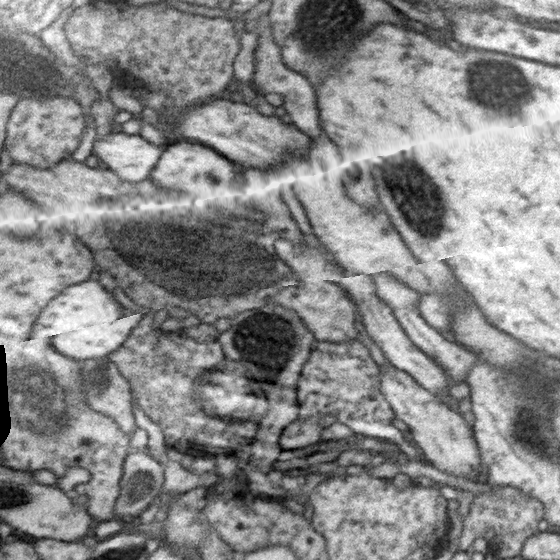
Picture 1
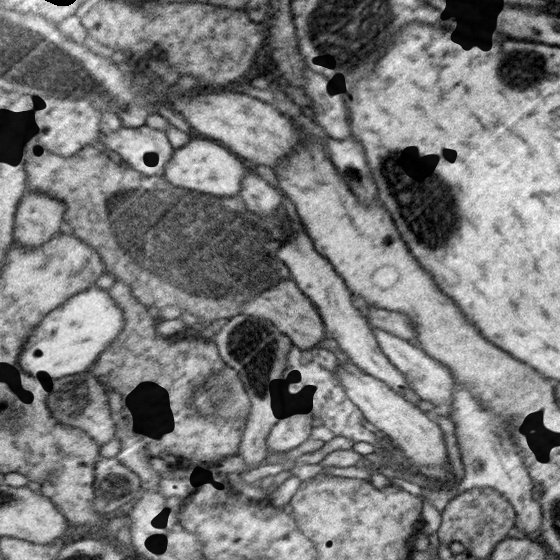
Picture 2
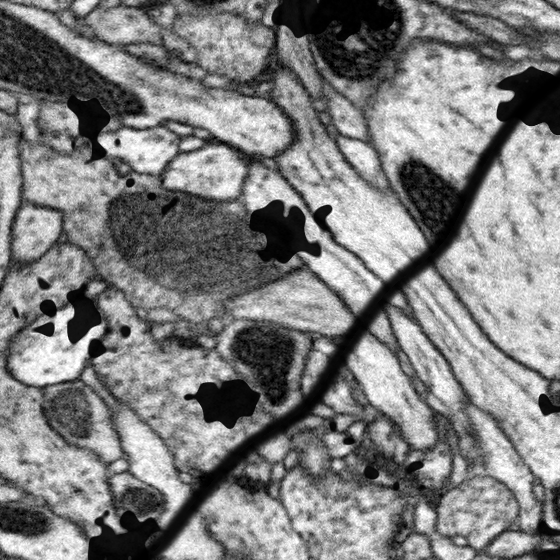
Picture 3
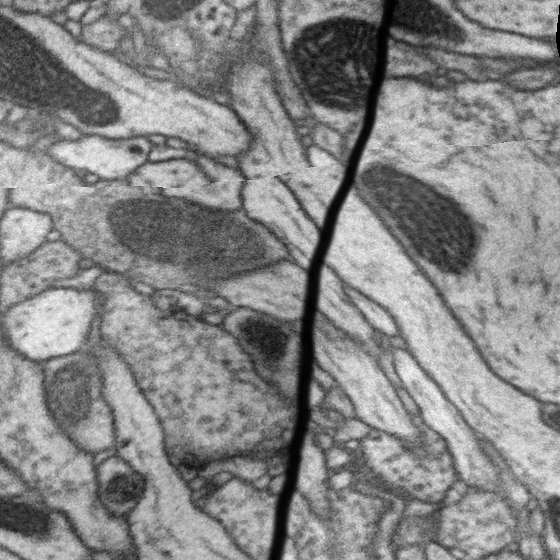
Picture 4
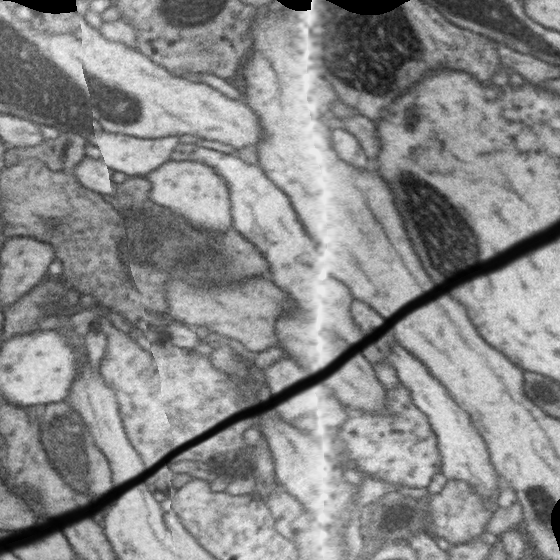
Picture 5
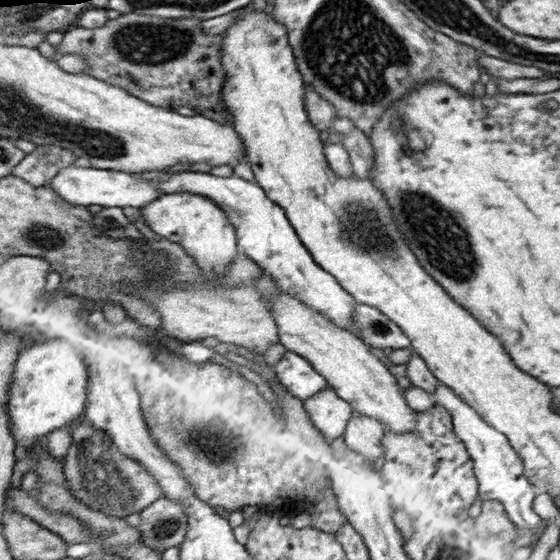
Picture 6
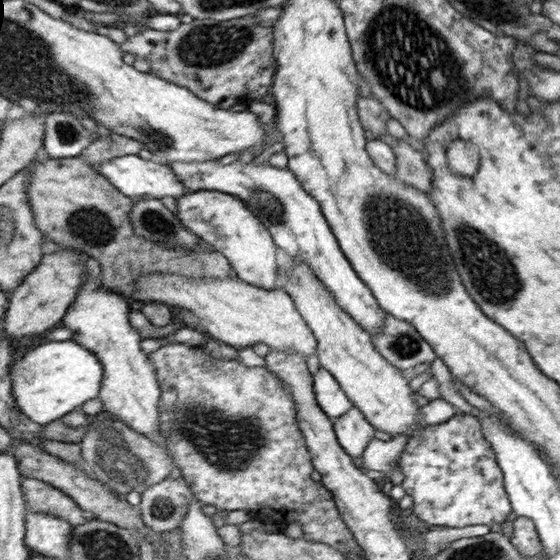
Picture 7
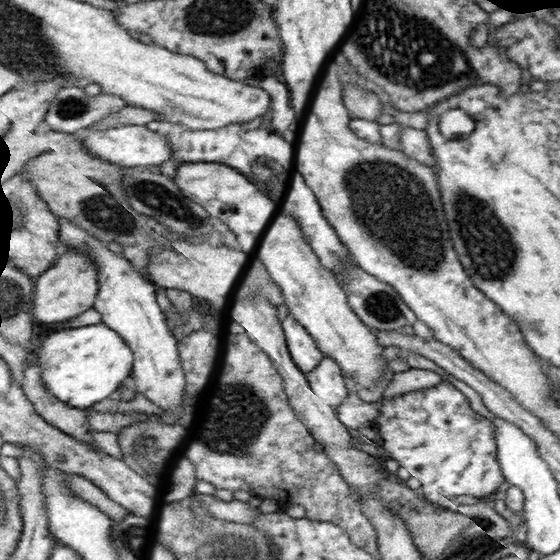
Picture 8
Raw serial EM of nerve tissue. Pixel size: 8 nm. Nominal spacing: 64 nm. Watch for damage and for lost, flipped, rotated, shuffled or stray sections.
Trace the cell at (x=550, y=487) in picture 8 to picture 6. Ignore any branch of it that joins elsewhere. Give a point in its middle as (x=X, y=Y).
(x=499, y=469)

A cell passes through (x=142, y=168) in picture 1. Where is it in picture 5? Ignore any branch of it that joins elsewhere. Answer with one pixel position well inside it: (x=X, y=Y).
(x=125, y=154)

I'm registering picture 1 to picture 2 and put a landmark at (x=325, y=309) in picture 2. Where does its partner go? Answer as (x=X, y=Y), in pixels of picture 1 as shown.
(x=351, y=296)

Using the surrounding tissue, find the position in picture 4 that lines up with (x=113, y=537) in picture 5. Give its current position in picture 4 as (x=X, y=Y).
(x=140, y=530)

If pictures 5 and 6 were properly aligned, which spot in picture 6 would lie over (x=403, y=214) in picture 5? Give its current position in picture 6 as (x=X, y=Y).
(x=390, y=220)

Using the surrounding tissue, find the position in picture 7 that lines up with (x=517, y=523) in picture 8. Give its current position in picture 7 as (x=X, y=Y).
(x=529, y=550)

